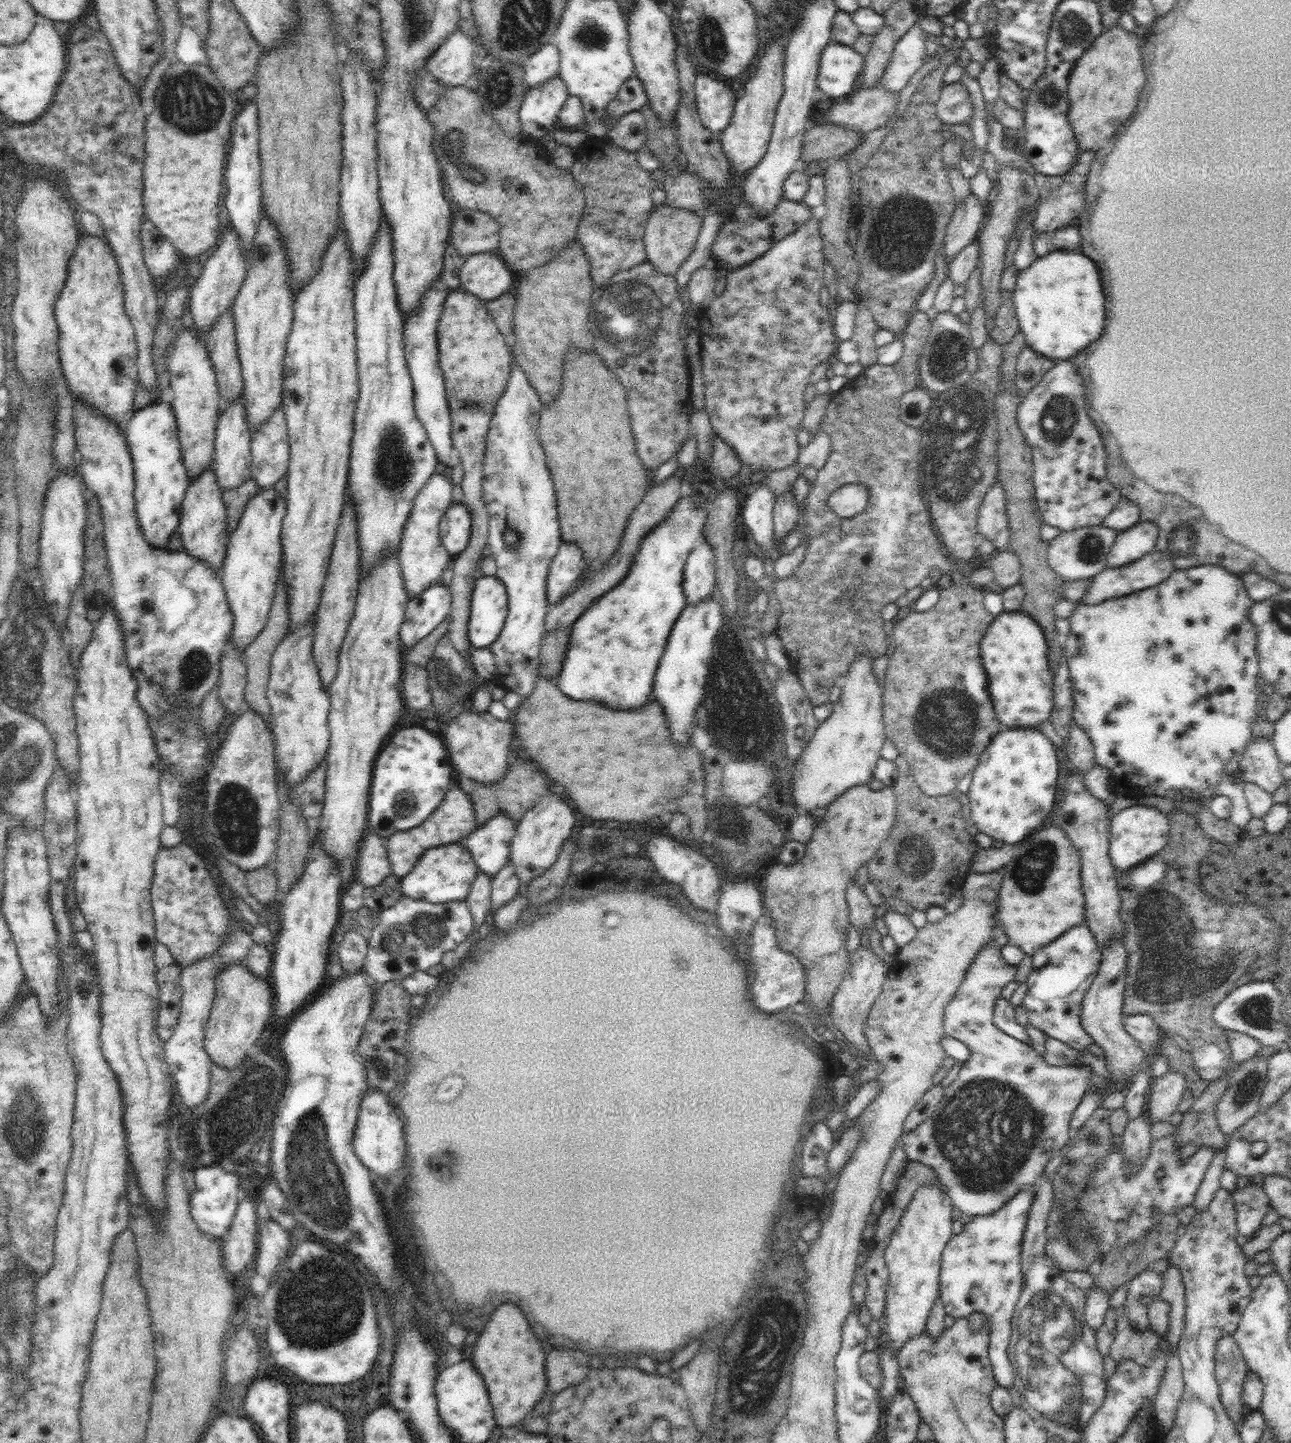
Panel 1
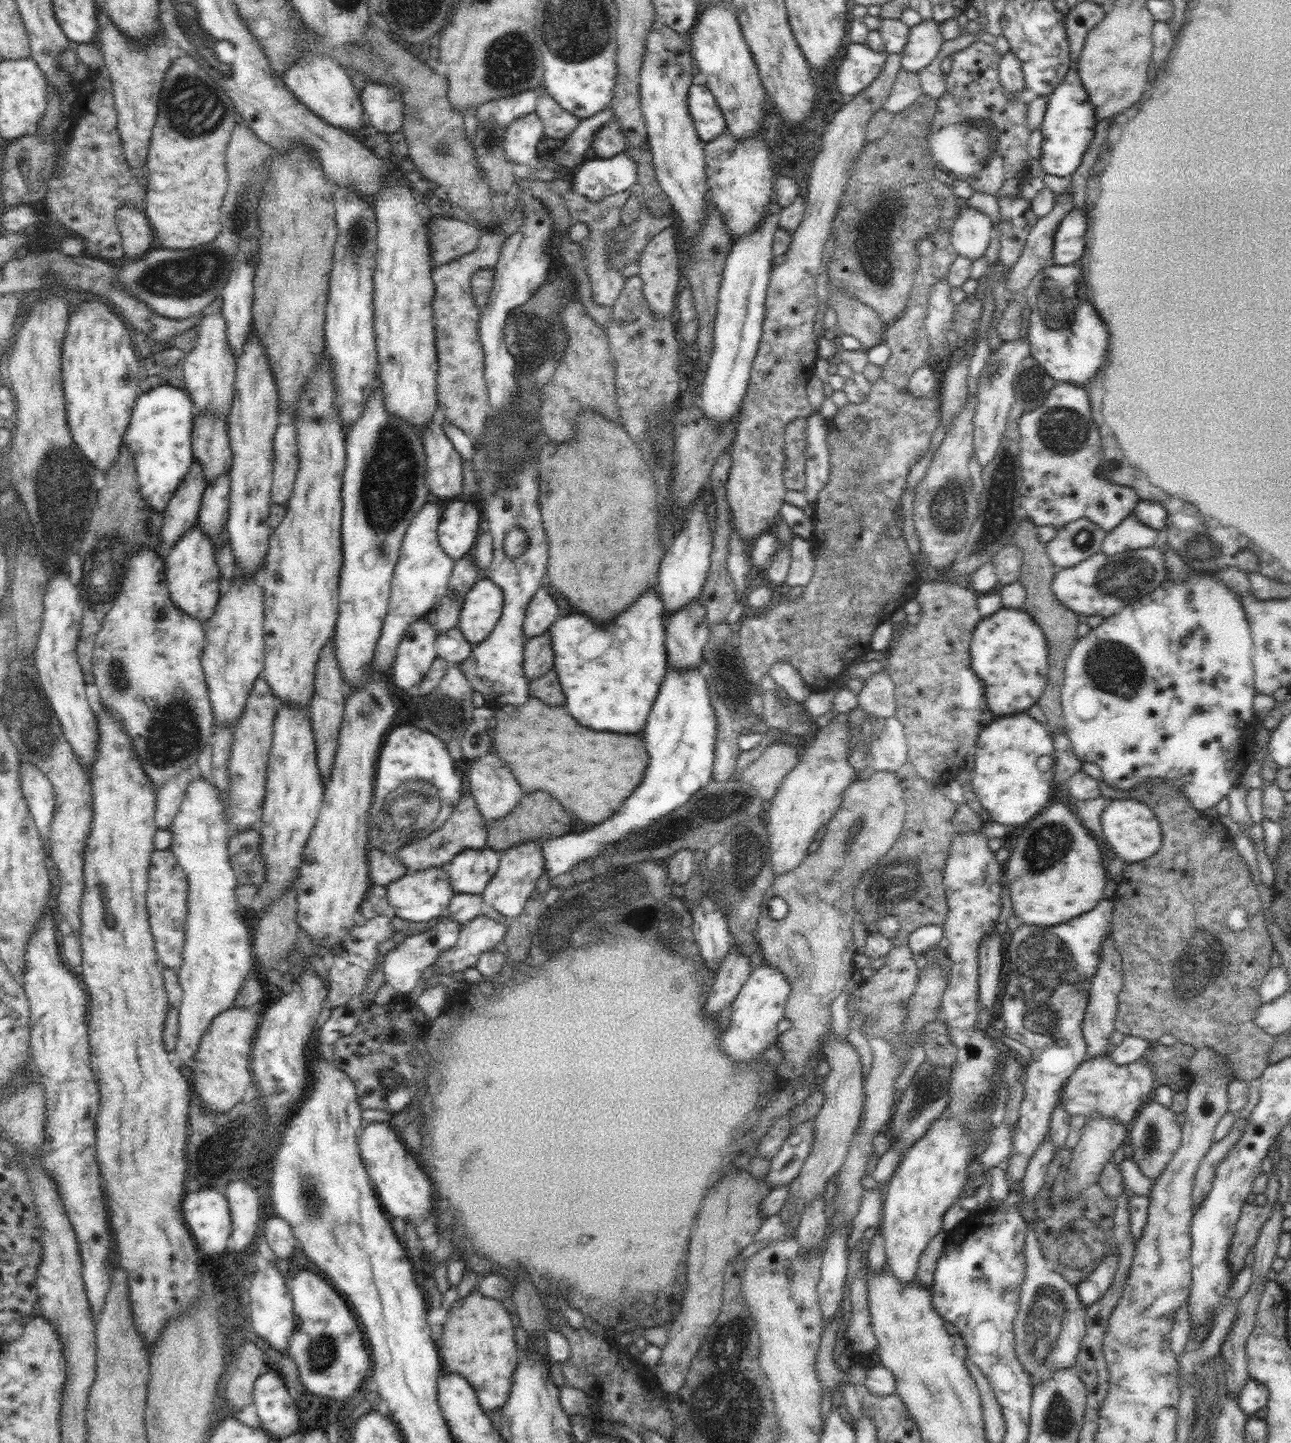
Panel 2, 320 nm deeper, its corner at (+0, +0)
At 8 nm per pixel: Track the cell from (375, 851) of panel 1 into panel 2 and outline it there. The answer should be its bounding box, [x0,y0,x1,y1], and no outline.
[368,846,408,886]

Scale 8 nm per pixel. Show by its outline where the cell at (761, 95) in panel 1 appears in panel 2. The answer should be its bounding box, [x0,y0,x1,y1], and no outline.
[704,129,775,241]

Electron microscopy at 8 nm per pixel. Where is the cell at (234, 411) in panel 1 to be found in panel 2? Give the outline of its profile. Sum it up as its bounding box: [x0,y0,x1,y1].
[197,472,229,541]

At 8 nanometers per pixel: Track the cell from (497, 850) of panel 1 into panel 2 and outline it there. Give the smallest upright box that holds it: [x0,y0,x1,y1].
[444,848,499,894]

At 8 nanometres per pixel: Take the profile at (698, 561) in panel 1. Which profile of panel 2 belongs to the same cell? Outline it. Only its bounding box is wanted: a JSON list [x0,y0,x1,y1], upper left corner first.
[665,600,711,668]

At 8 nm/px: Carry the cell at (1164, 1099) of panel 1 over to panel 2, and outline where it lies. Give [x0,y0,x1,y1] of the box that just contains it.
[1128,1099,1181,1181]

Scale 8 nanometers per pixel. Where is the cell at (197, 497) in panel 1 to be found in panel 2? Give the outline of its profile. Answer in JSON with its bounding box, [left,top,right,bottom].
[157,524,220,623]

